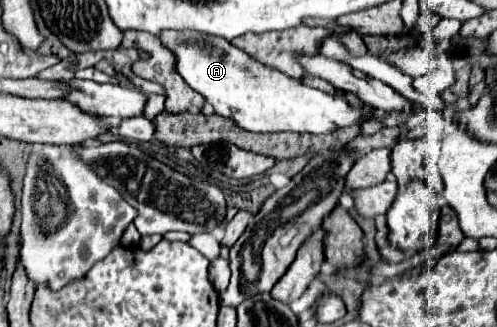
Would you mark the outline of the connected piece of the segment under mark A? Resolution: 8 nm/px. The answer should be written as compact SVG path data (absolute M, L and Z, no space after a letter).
M164 30L160 34L164 46L174 50L178 60L178 72L192 90L202 94L208 108L220 116L234 118L234 122L252 132L310 132L322 134L342 126L350 126L362 118L360 108L352 108L340 96L330 96L320 90L312 90L300 80L288 78L278 70L272 70L234 48L230 42L218 36L200 34L192 30L174 32Z

